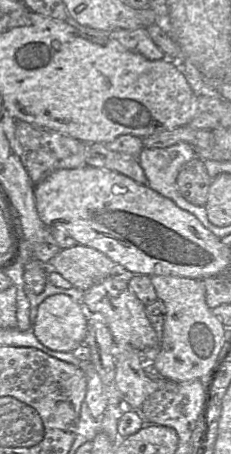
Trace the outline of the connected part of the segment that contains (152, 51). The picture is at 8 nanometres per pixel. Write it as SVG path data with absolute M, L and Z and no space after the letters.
M146 28L114 30L110 33L110 39L116 40L126 50L150 61L164 59L164 53L155 45Z

